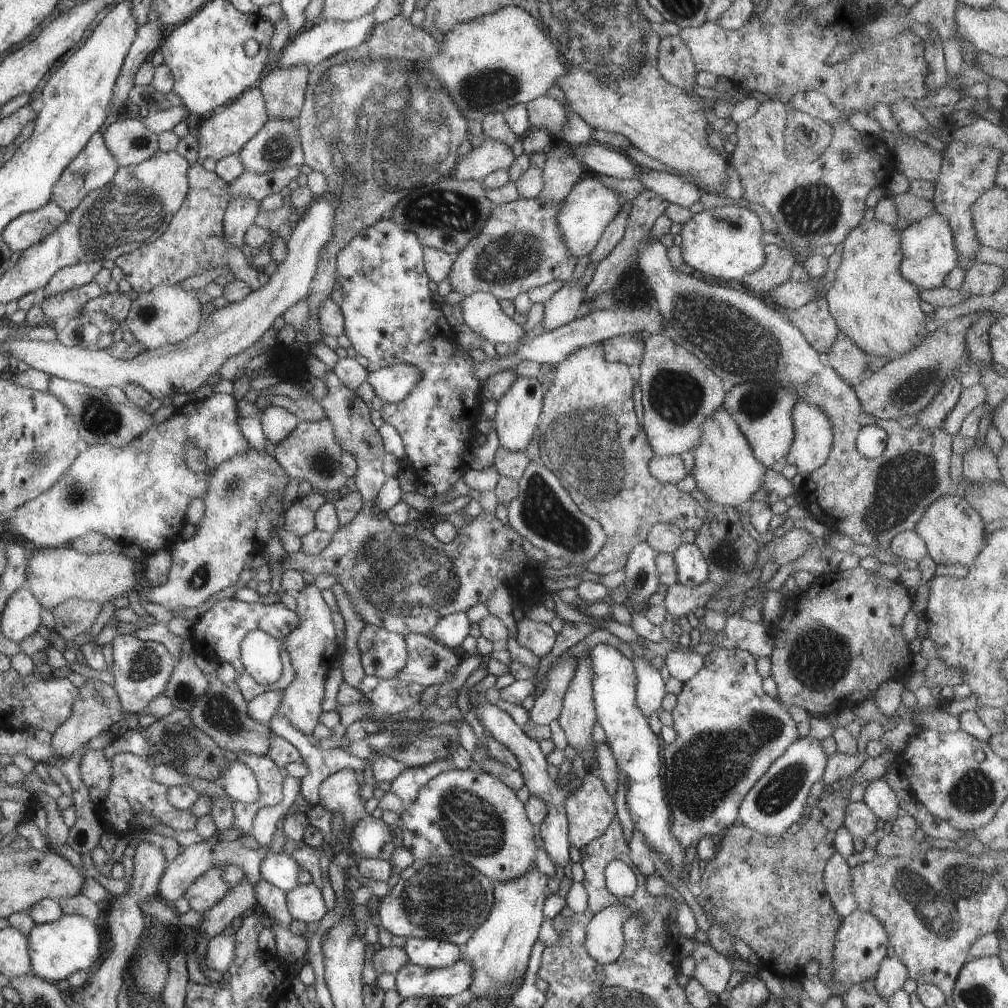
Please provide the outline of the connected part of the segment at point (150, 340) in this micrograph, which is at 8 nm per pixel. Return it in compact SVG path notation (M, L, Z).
M166 283L132 301L122 326L130 329L142 349L155 349L162 345L176 344L192 337L200 326L200 302L196 290L186 291L177 284Z

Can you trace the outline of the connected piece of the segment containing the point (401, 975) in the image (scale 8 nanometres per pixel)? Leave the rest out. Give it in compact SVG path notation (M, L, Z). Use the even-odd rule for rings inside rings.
M462 956L444 969L428 969L407 963L395 974L395 988L406 999L458 996L470 988L472 966Z

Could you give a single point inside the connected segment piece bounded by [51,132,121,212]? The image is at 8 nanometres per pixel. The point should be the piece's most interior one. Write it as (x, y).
(96, 166)

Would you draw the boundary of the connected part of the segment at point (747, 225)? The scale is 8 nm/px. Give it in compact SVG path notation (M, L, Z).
M723 206L704 210L695 208L688 222L682 225L682 258L687 266L698 270L705 276L737 280L741 282L748 274L752 274L766 264L766 252L762 236L764 234L760 218L754 211L738 206Z

